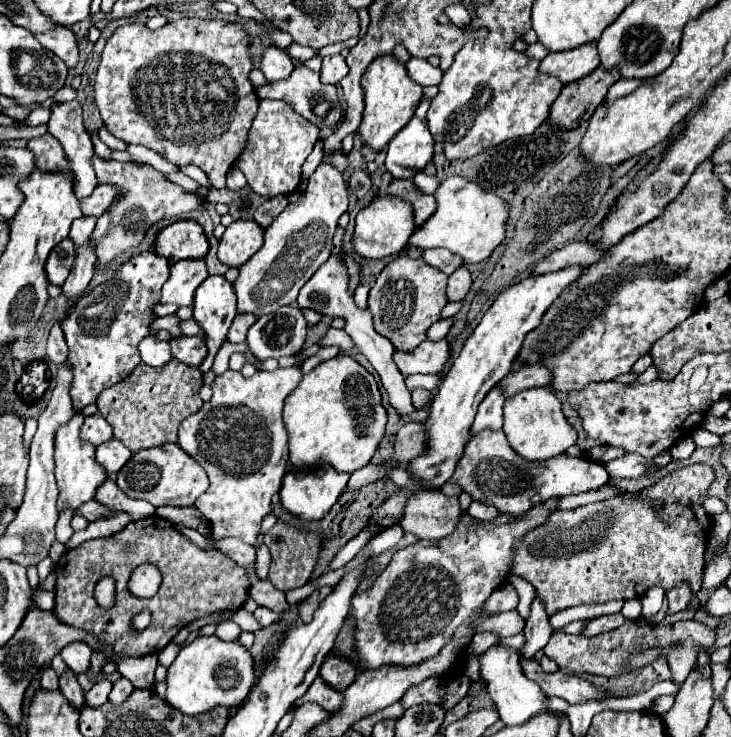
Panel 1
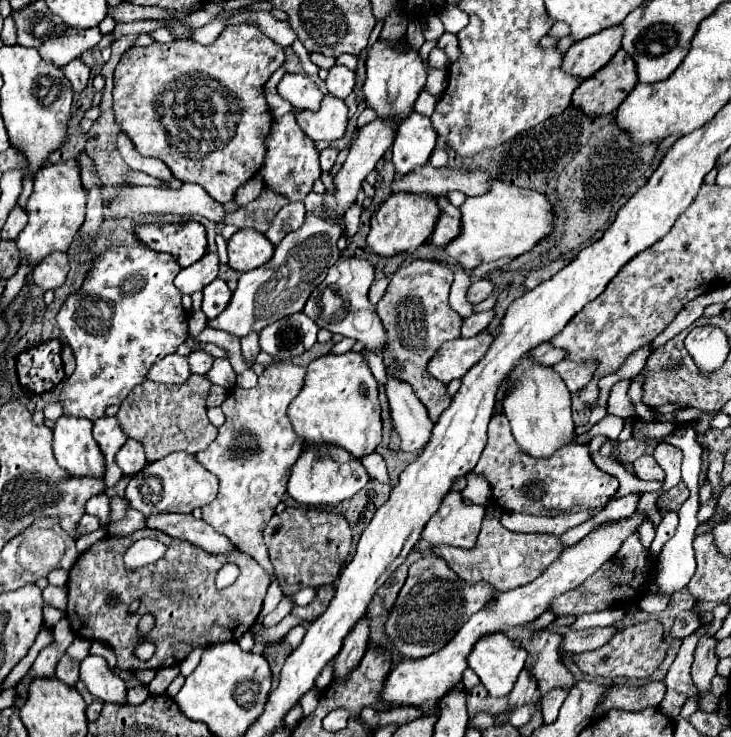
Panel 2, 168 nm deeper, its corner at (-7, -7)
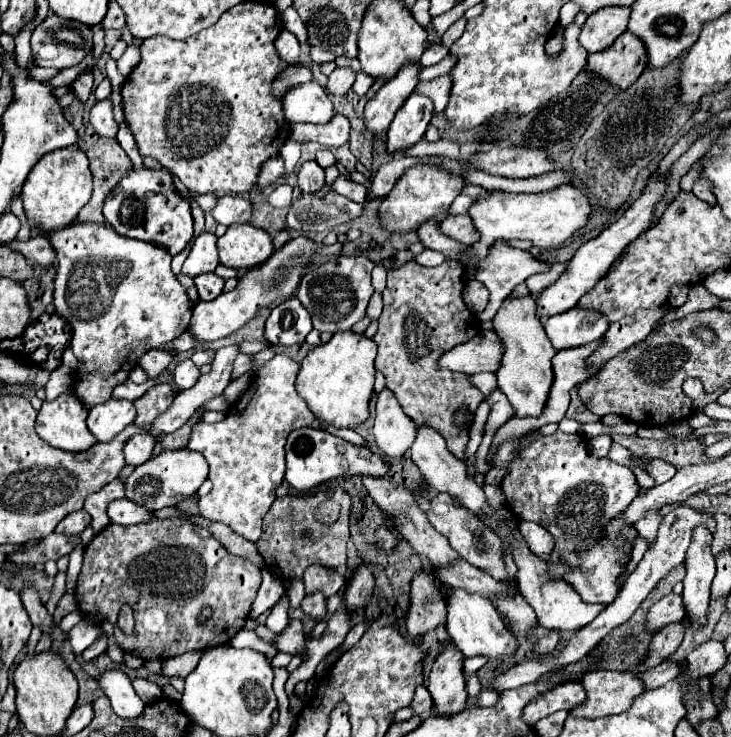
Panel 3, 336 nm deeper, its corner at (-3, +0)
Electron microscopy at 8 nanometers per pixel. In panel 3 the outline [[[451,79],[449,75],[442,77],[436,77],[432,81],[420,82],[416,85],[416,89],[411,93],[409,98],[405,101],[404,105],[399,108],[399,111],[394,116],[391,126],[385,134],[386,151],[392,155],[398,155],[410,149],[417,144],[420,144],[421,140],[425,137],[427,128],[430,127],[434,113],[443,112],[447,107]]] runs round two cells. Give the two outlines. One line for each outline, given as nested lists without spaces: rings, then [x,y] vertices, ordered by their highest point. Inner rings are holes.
[[[444,75],[436,77],[432,81],[418,83],[414,92],[429,97],[433,103],[434,112],[439,113],[443,112],[445,107],[447,107],[451,84],[450,76]]]
[[[417,92],[411,93],[395,114],[385,134],[386,151],[398,155],[420,144],[430,127],[434,113],[429,97]]]

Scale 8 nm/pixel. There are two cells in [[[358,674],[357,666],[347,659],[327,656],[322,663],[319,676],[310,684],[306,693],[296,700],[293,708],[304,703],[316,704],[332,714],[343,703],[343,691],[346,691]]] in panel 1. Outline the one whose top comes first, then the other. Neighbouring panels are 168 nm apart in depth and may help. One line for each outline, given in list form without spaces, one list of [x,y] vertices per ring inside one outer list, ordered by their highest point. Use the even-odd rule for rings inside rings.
[[[327,656],[319,671],[320,678],[339,692],[346,691],[358,674],[357,666],[347,659]]]
[[[316,676],[315,681],[310,684],[306,693],[296,700],[293,708],[298,708],[304,703],[316,704],[326,710],[328,714],[332,714],[334,710],[338,710],[343,703],[343,692],[331,689],[330,685],[325,683],[320,676]]]

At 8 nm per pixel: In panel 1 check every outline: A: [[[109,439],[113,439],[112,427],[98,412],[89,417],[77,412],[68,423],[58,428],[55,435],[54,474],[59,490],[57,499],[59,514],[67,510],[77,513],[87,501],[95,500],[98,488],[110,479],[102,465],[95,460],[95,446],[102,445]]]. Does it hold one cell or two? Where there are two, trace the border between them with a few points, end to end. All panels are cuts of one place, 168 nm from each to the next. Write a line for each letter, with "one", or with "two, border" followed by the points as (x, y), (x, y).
A: two, border (85, 417), (81, 422), (78, 433), (83, 440), (94, 446)

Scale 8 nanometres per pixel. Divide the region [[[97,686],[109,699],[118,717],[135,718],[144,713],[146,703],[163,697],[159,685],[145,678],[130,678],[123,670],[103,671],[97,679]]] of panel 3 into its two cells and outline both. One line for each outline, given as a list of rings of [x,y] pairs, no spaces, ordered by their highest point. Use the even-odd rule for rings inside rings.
[[[123,670],[103,671],[95,682],[103,691],[104,696],[109,699],[111,707],[118,717],[135,718],[144,713],[146,704],[133,688],[132,678],[127,676]]]
[[[132,678],[132,685],[139,698],[146,703],[152,703],[156,699],[163,697],[163,691],[159,685],[145,678]]]

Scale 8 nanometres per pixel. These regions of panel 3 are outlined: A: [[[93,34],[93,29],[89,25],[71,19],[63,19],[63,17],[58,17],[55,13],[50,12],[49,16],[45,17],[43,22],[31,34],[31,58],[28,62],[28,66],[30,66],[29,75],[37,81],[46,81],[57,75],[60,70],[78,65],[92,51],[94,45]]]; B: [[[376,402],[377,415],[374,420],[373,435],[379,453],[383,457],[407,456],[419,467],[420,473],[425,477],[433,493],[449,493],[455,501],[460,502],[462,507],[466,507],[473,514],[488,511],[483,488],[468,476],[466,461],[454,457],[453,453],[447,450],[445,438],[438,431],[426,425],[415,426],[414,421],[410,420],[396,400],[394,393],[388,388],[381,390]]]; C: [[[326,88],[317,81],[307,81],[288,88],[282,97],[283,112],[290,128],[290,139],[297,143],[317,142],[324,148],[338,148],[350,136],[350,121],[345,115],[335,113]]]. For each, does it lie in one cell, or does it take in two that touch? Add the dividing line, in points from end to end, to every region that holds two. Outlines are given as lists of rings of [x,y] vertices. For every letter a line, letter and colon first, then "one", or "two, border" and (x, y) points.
A: two, border (30, 67), (34, 64), (43, 67), (53, 66), (59, 70)
B: two, border (416, 426), (412, 441), (407, 455)
C: two, border (335, 113), (326, 123), (291, 123), (289, 125)

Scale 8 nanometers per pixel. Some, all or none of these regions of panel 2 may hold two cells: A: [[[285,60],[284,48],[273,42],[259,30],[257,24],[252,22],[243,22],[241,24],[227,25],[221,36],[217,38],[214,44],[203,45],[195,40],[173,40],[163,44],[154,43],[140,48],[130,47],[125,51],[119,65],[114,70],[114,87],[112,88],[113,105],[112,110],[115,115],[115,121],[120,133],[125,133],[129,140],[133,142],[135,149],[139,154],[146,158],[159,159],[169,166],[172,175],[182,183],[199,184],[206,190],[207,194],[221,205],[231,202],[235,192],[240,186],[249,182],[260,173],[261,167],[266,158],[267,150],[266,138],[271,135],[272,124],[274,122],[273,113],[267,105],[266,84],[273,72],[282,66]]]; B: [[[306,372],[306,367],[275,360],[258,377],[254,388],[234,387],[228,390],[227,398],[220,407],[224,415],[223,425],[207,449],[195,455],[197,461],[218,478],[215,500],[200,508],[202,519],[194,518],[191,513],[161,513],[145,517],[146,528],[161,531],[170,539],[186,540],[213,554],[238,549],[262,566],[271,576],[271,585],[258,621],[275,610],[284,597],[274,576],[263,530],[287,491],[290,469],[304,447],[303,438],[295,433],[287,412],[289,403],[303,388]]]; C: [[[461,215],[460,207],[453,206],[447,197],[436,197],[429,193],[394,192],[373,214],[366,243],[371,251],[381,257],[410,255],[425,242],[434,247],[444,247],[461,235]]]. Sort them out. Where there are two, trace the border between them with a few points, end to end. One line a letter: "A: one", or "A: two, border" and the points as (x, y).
A: one
B: two, border (201, 519), (224, 535), (236, 548)
C: two, border (436, 197), (435, 199), (441, 212), (429, 236), (429, 242)

